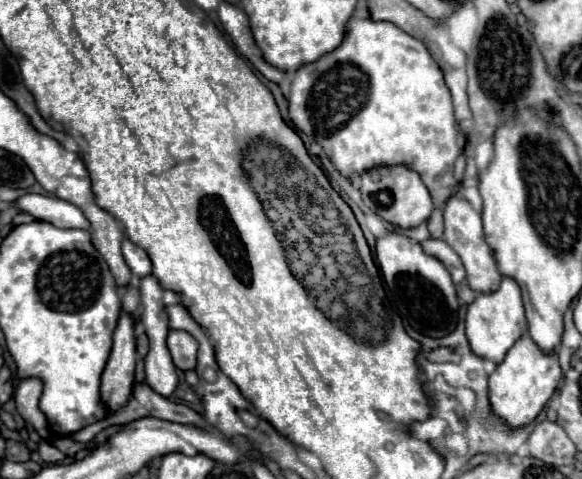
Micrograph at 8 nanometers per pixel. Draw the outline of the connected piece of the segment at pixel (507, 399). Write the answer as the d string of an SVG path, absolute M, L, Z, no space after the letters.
M525 332L515 346L507 352L505 360L497 364L495 372L489 376L489 400L497 416L501 416L509 426L531 424L537 414L543 410L547 400L553 396L563 370L555 352L541 350L531 336Z

